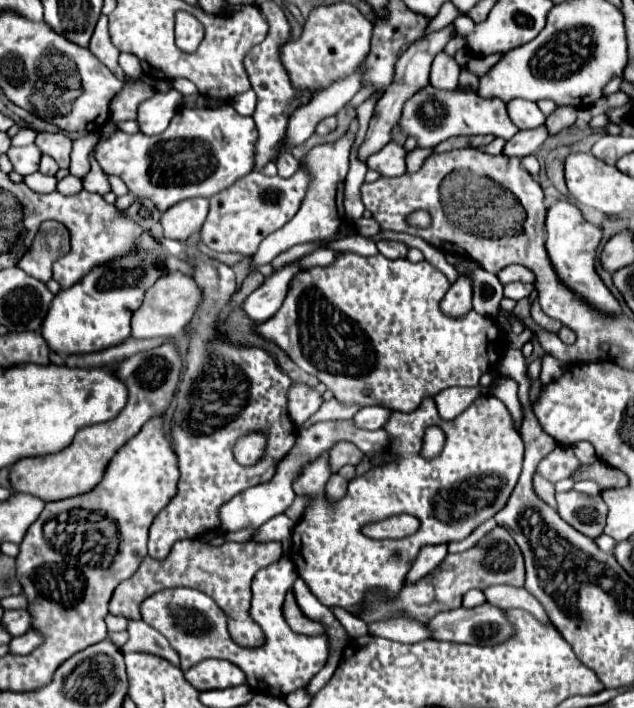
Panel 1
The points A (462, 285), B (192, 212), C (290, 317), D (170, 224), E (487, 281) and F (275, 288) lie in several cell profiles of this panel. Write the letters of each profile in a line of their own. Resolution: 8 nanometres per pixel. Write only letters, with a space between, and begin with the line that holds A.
A
B D
C
E
F

